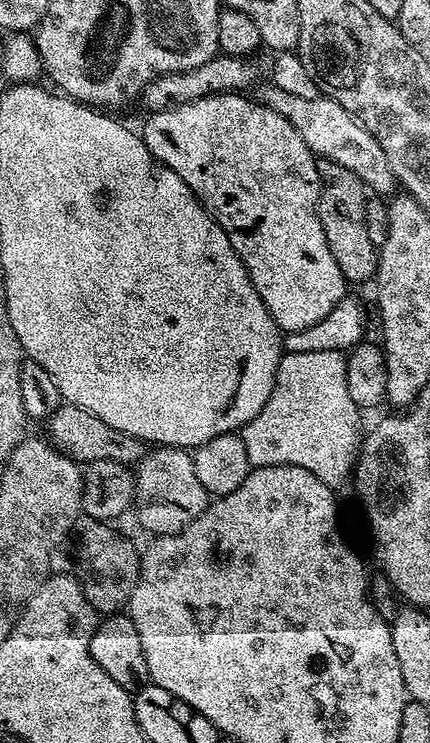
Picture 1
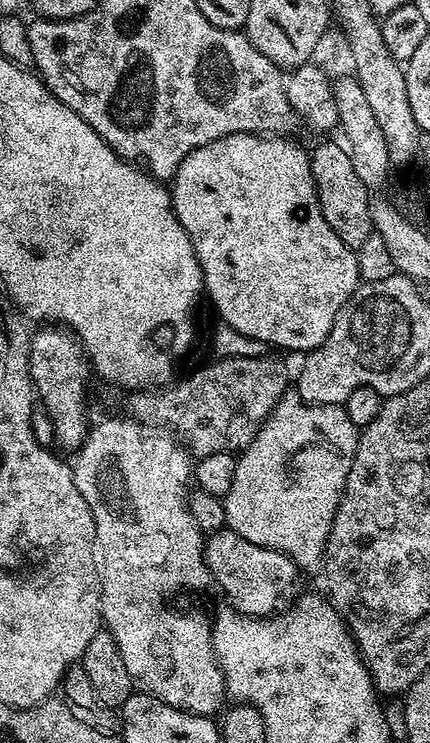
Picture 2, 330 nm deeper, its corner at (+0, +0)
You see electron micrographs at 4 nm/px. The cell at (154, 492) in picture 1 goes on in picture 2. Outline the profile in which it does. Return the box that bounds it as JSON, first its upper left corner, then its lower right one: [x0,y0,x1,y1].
[204,526,301,618]

